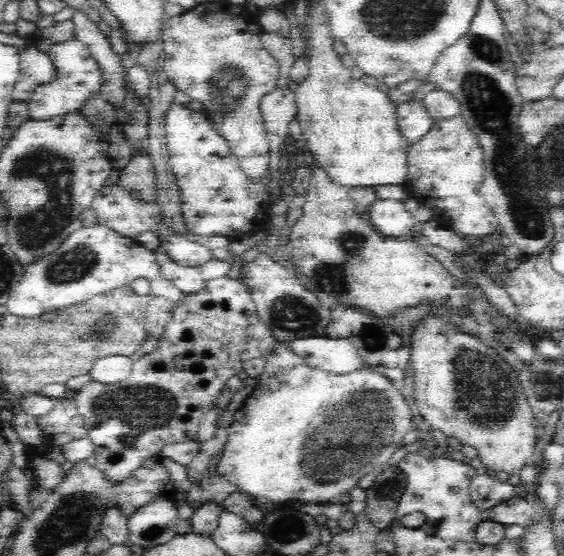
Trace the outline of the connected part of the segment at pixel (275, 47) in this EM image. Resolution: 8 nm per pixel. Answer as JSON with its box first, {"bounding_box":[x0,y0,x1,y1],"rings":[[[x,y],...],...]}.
{"bounding_box":[261,32,295,88],"rings":[[[262,32],[261,41],[263,47],[269,53],[275,55],[279,61],[279,80],[277,80],[277,88],[285,88],[293,86],[293,82],[289,78],[289,70],[295,64],[295,54],[293,54],[293,40],[290,36],[282,36],[275,32]]]}

